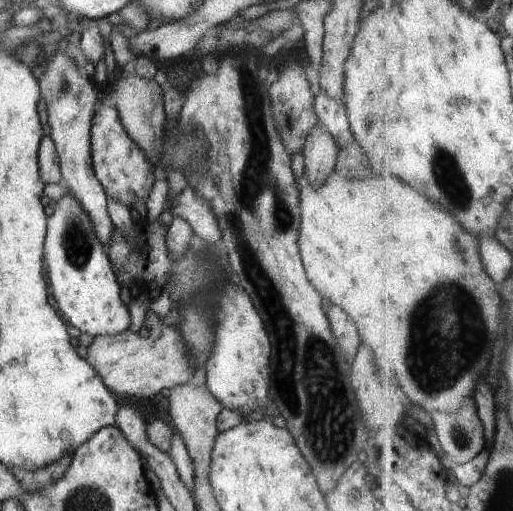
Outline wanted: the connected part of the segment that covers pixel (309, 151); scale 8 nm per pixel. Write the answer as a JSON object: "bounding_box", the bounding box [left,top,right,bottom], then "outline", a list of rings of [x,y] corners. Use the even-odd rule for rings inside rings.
{"bounding_box":[302,121,339,185],"outline":[[[318,121],[309,131],[302,151],[304,176],[311,185],[323,185],[323,181],[334,172],[339,150],[327,127]]]}

